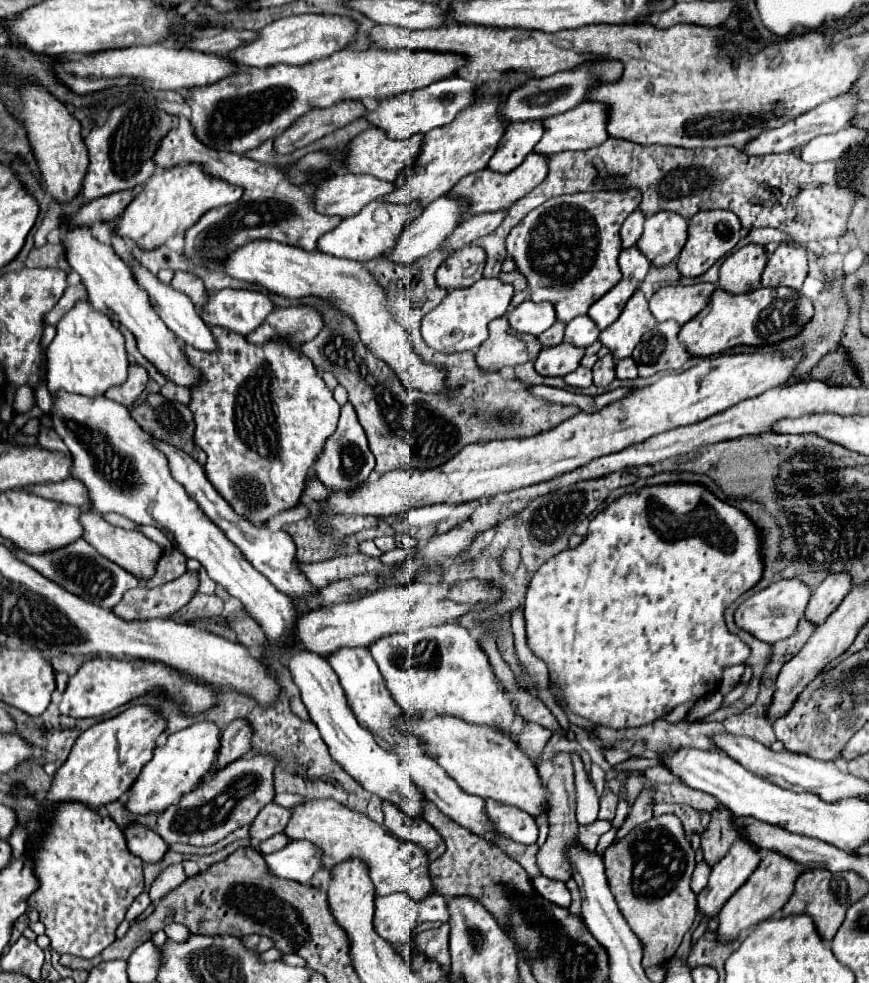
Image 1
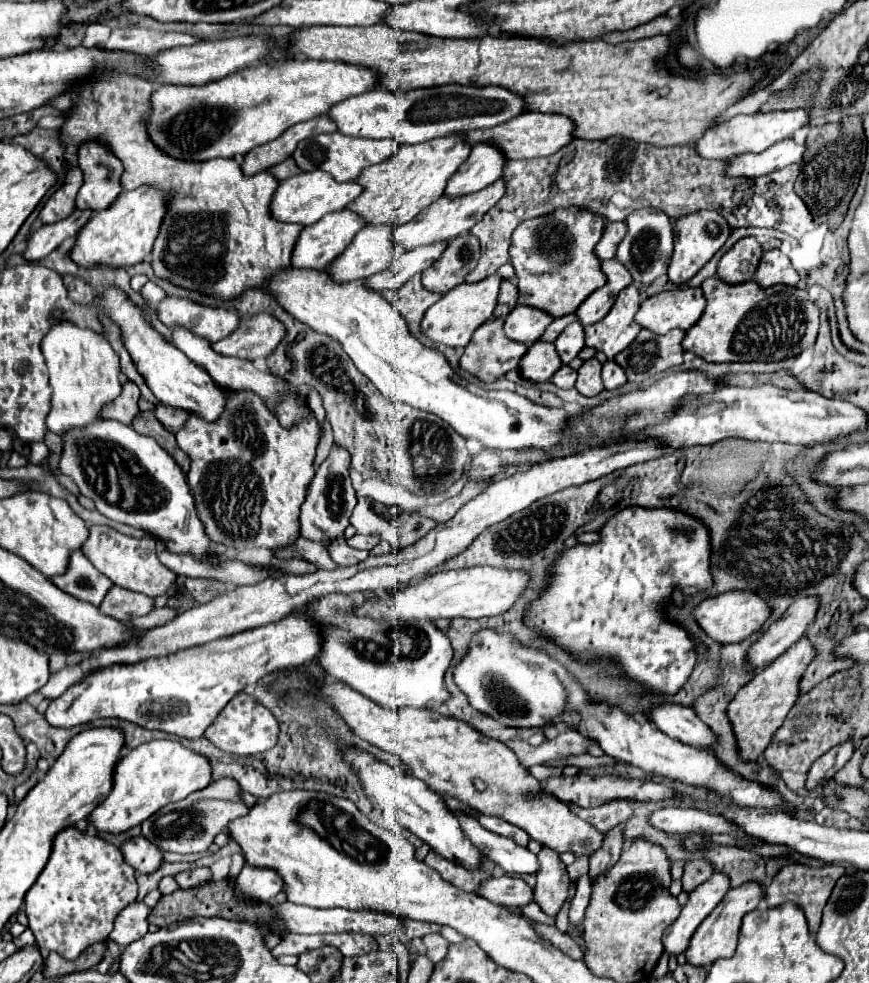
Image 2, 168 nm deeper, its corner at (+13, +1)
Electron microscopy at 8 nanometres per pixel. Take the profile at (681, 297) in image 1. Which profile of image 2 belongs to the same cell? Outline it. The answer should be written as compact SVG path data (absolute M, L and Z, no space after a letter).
M700 288L666 290L642 302L636 322L656 334L666 334L672 328L688 330L702 316L704 304Z

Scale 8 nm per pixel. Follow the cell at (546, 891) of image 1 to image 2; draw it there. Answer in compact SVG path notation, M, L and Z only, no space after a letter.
M494 876L486 880L478 894L484 896L486 900L494 904L502 904L506 908L522 908L530 902L534 902L534 888L526 884L522 878L512 878L512 876Z

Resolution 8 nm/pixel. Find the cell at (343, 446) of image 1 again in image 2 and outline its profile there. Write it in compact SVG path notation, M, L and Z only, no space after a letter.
M334 446L330 456L316 470L314 480L310 482L306 500L300 508L300 534L314 542L342 536L350 524L348 518L354 506L356 506L356 490L350 480L350 452L346 452L346 448Z

